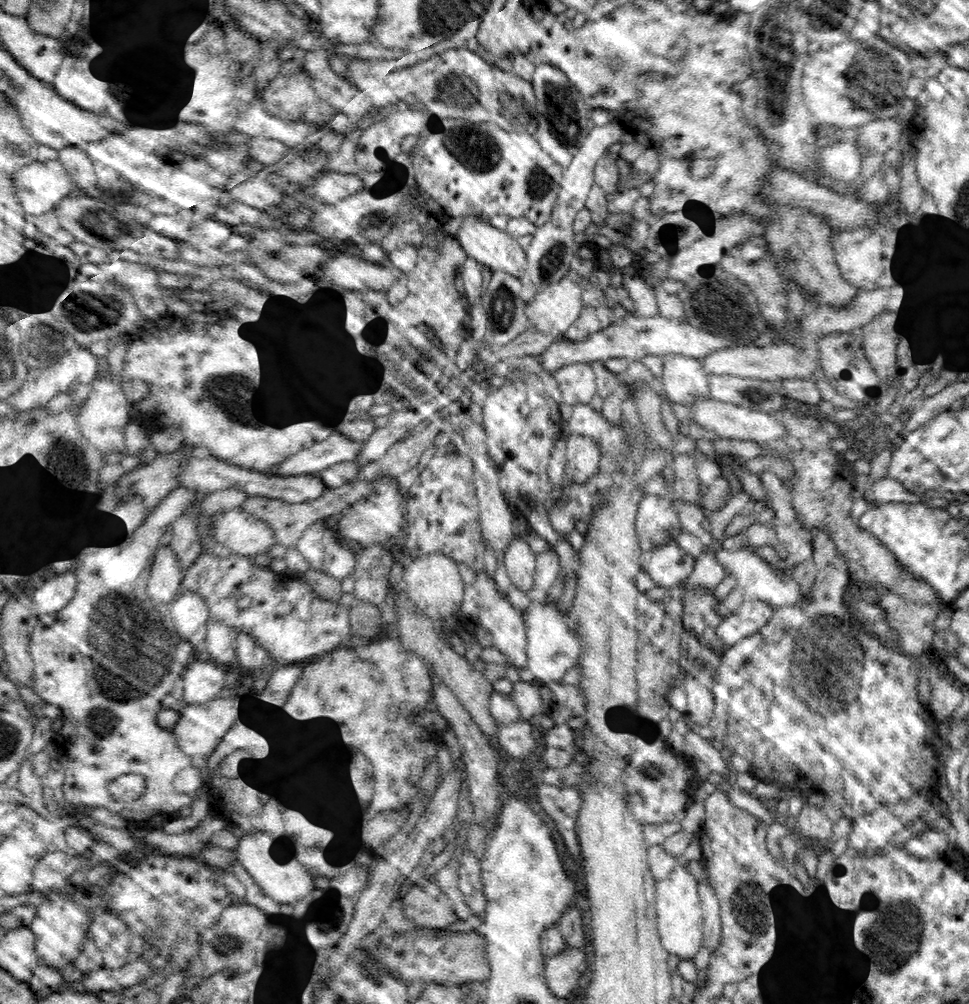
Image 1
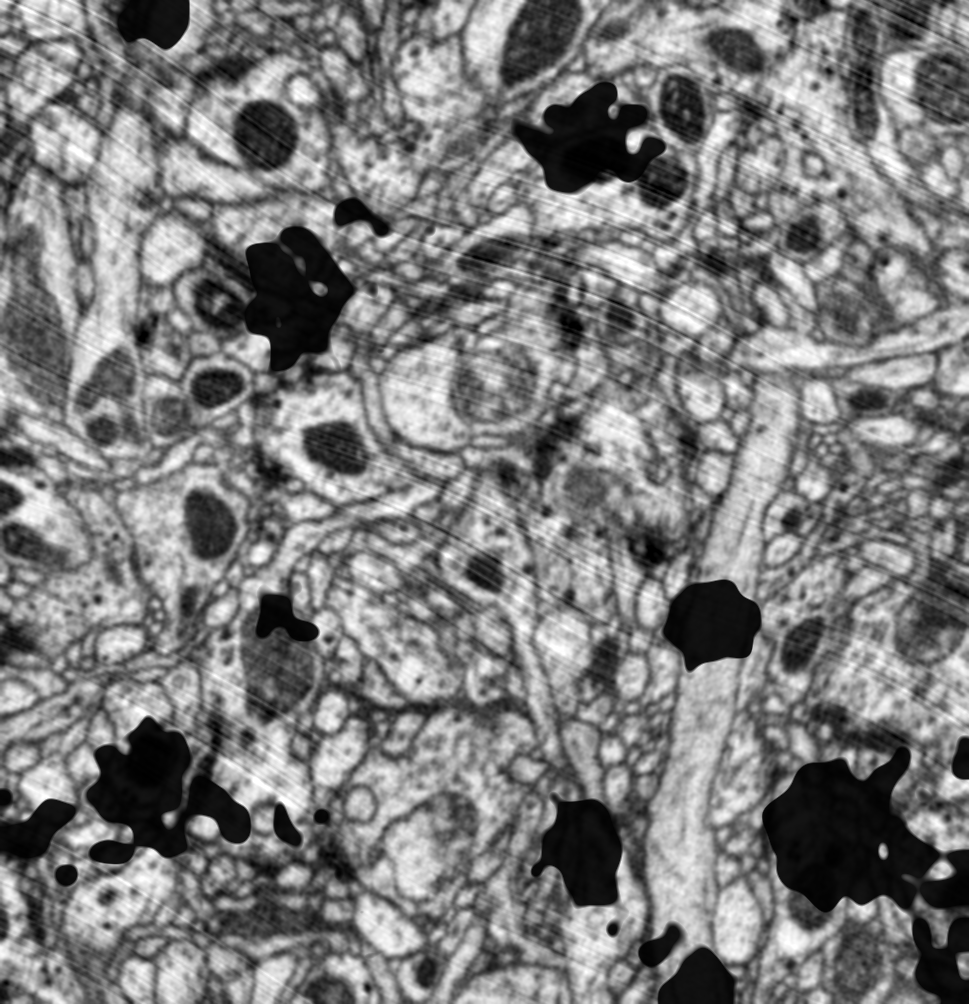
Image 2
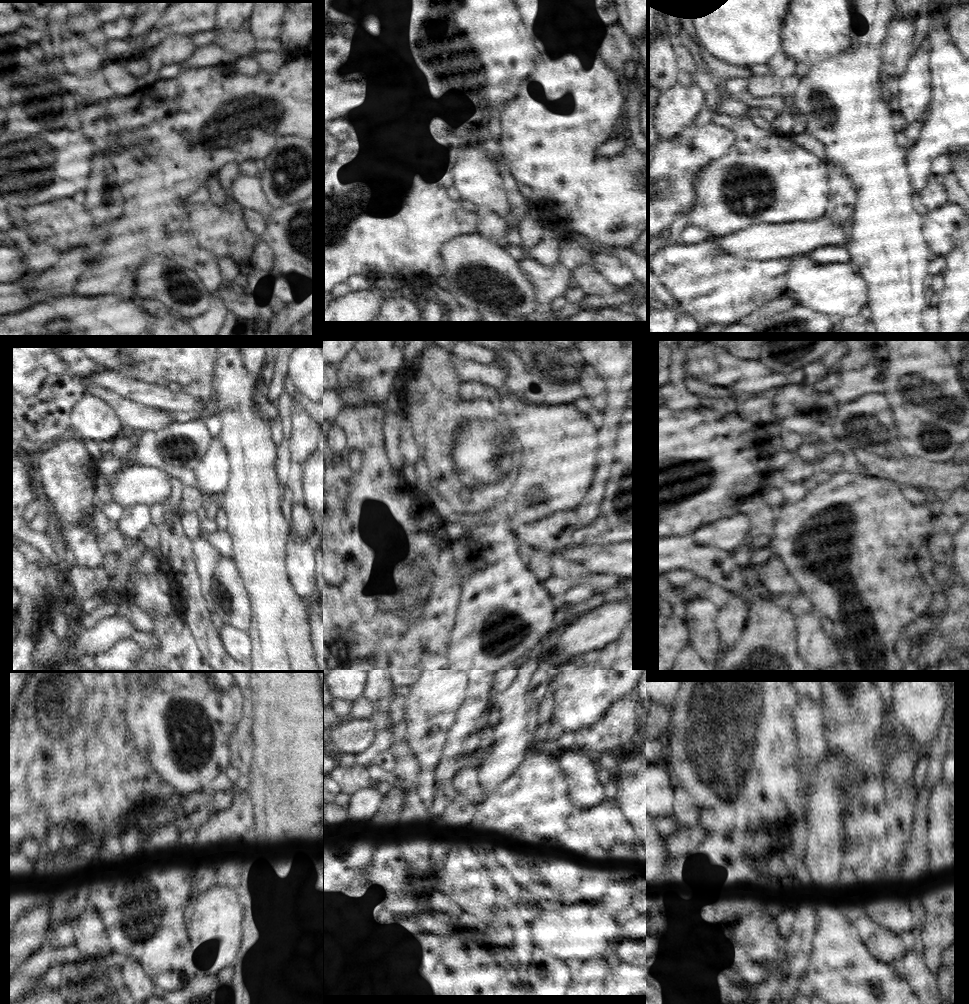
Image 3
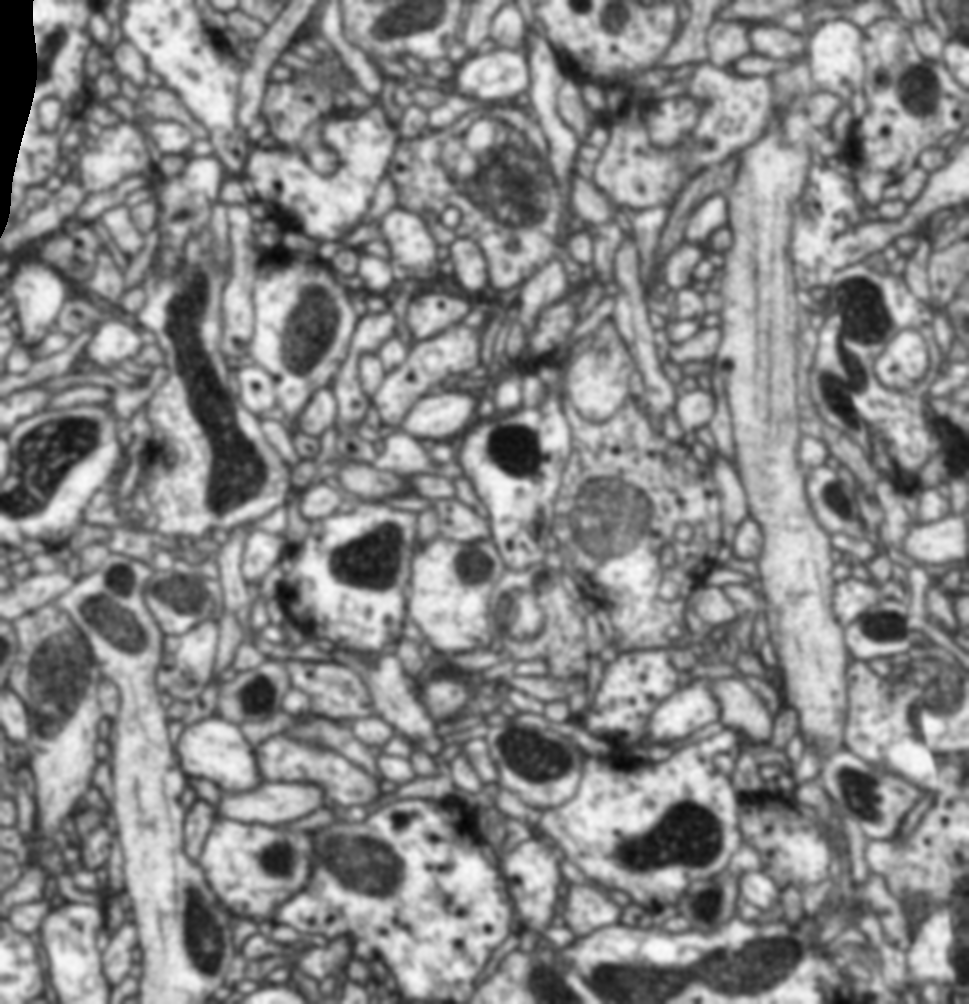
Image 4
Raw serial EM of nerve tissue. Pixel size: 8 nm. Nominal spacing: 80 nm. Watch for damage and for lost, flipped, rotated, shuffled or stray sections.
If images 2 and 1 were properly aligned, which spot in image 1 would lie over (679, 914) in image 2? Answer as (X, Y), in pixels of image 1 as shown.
(620, 899)

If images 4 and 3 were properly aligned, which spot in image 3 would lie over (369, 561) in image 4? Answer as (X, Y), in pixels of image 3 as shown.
(675, 480)

